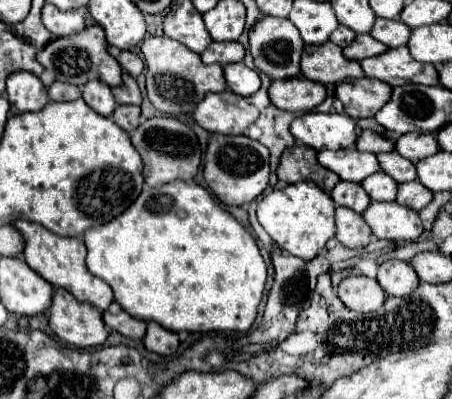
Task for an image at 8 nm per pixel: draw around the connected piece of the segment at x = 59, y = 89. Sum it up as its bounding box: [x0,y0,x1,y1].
[48,82,80,100]

